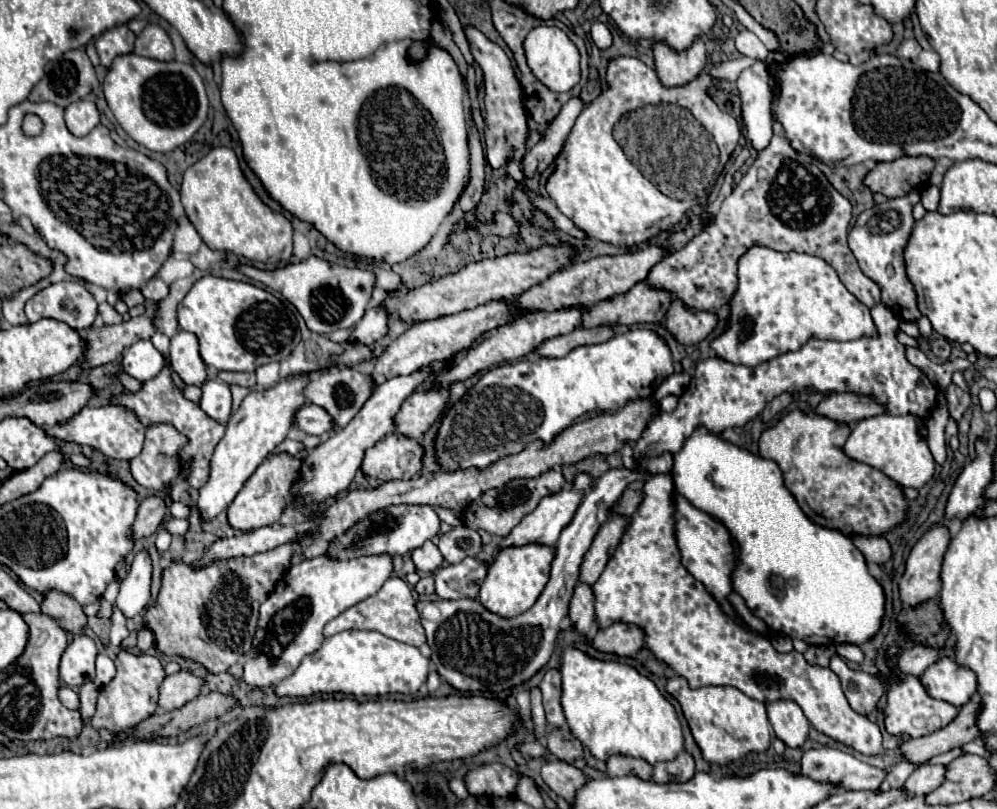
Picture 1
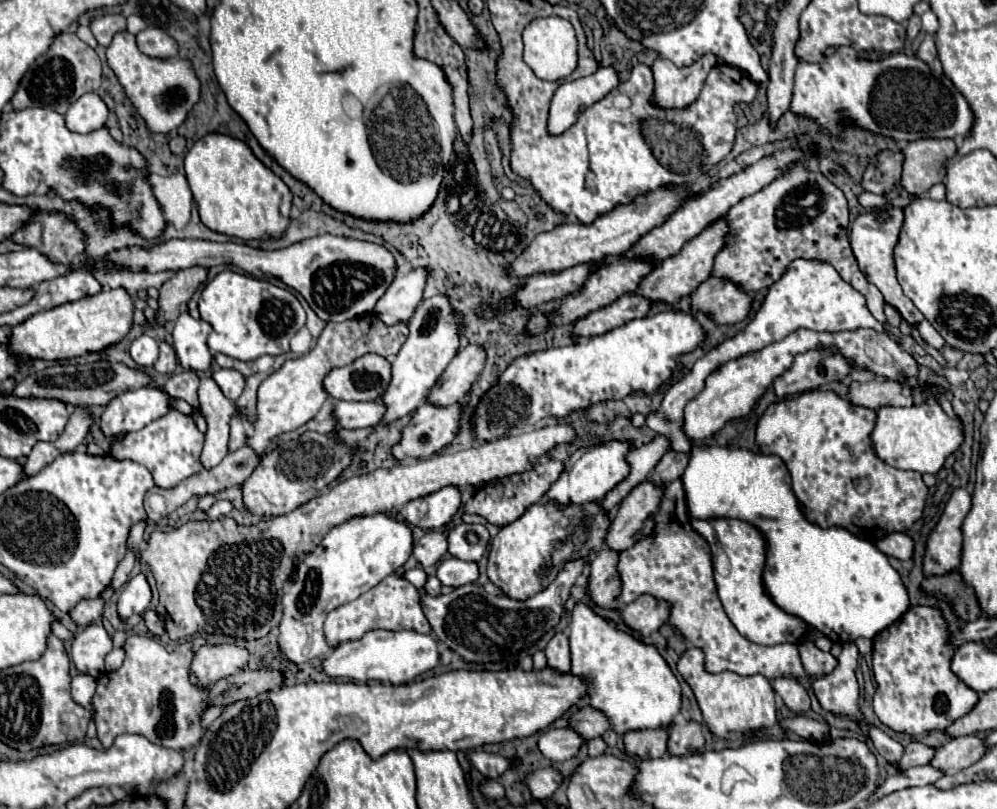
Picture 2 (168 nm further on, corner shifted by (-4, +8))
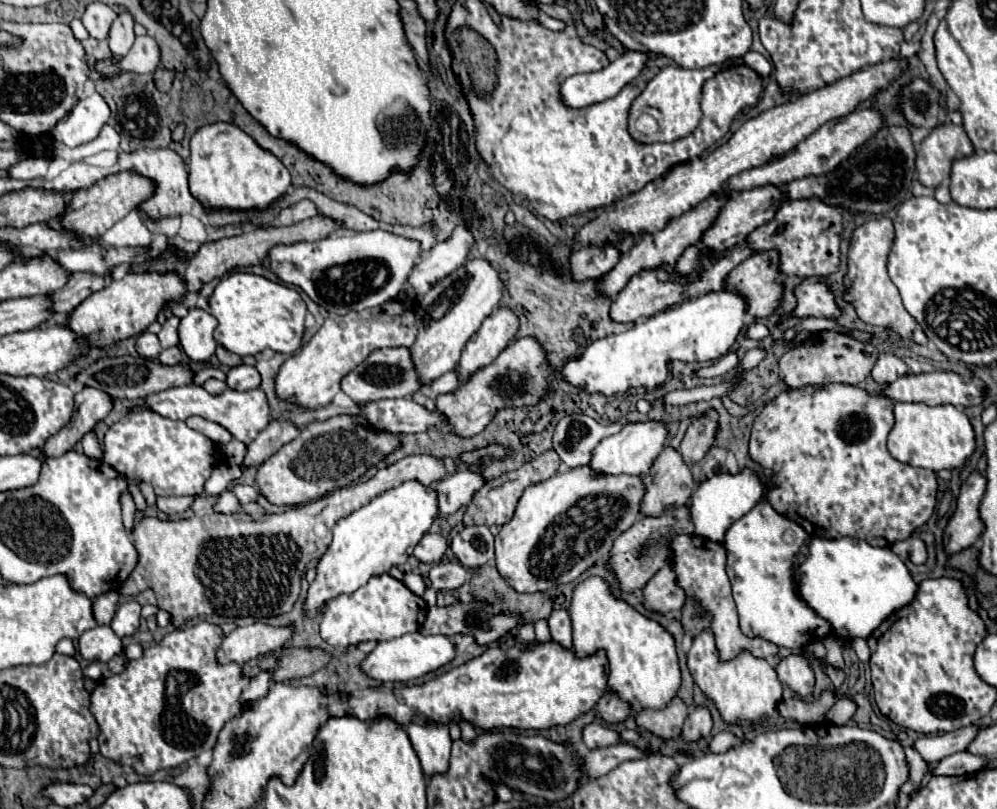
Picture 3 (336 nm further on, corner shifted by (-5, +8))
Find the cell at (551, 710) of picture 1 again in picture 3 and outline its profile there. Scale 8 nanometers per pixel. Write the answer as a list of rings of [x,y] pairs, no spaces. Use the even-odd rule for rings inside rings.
[[[553,609],[549,615],[549,629],[551,639],[559,645],[571,649],[571,619],[565,609]]]

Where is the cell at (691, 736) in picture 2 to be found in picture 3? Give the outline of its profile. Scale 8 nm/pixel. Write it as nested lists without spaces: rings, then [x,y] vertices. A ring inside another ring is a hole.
[[[695,705],[691,711],[689,711],[689,717],[683,725],[683,739],[685,743],[693,743],[693,741],[699,741],[703,737],[709,737],[711,733],[711,727],[713,727],[713,719],[711,719],[711,713],[707,707],[703,705]]]

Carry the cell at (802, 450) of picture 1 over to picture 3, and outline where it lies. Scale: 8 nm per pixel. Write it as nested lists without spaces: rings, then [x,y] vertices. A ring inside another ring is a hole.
[[[829,383],[823,387],[799,387],[799,389],[787,389],[779,393],[775,399],[771,399],[763,411],[757,415],[753,429],[751,429],[751,439],[749,439],[749,457],[761,465],[763,469],[763,479],[767,483],[767,501],[773,505],[773,509],[787,519],[795,521],[801,525],[811,537],[823,537],[823,539],[841,539],[841,537],[859,537],[869,541],[871,545],[877,547],[891,547],[897,541],[909,539],[911,533],[925,525],[927,519],[933,515],[935,503],[937,503],[937,475],[929,469],[921,467],[911,467],[907,463],[899,463],[897,459],[891,457],[887,451],[887,435],[895,423],[893,417],[893,401],[887,399],[885,395],[869,393],[857,385],[847,385],[847,383]]]

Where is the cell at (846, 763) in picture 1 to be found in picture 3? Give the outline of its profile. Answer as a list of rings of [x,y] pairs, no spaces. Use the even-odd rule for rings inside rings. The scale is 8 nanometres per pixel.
[[[969,725],[951,733],[943,733],[943,735],[929,735],[929,737],[919,737],[917,739],[917,751],[921,753],[921,757],[929,763],[929,761],[939,761],[947,755],[953,755],[957,751],[963,751],[969,747],[969,743],[975,739],[979,727]]]

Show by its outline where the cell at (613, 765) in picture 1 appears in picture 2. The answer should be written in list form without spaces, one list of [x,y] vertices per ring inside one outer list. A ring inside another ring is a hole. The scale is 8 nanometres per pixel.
[[[666,729],[628,731],[624,735],[626,753],[640,759],[660,759],[662,755],[666,755],[666,741],[668,741]]]

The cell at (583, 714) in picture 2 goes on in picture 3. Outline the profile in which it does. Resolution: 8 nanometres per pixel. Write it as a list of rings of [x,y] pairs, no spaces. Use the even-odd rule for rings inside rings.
[[[607,691],[597,705],[597,715],[605,721],[605,723],[623,723],[631,713],[631,705],[623,703],[623,699],[619,699],[619,695],[615,695],[613,691]]]

